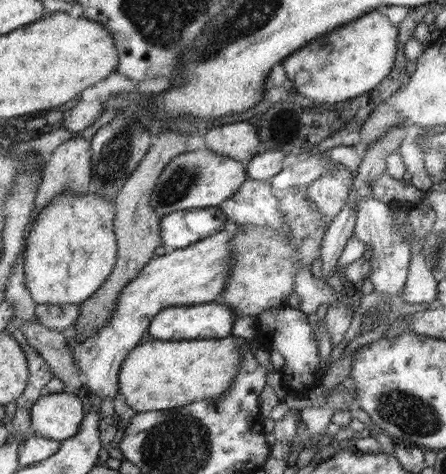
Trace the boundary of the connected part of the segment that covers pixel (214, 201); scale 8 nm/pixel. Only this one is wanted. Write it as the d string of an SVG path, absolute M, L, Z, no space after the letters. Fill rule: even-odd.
M207 148L187 152L172 158L161 173L150 203L161 218L176 211L220 207L221 202L231 198L247 178L246 165L233 158L215 154Z

